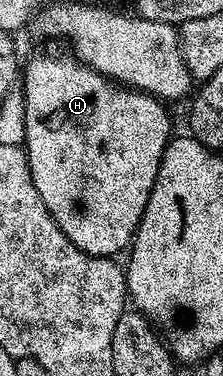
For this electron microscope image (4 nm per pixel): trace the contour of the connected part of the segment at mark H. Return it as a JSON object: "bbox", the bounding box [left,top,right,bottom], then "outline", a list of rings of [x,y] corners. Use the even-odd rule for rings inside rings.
{"bbox":[20,56,172,258],"outline":[[[34,56],[30,61],[25,61],[24,71],[20,76],[20,87],[22,90],[22,97],[24,98],[24,134],[26,135],[24,141],[24,147],[26,150],[26,157],[28,158],[28,166],[30,167],[30,173],[32,174],[32,182],[36,182],[36,190],[40,194],[40,198],[44,202],[44,206],[48,206],[48,210],[52,214],[52,218],[60,226],[60,230],[65,236],[73,242],[76,247],[88,254],[89,256],[108,256],[111,258],[117,257],[117,252],[125,253],[129,249],[134,234],[138,230],[138,224],[142,220],[144,210],[148,206],[148,198],[152,194],[152,186],[156,182],[156,174],[160,170],[160,162],[162,161],[162,155],[166,149],[166,145],[170,143],[172,139],[172,131],[170,132],[170,116],[166,113],[167,108],[160,100],[152,96],[147,96],[145,92],[140,92],[132,88],[125,87],[115,81],[109,80],[107,76],[102,76],[98,72],[93,72],[87,64],[78,63],[77,59],[69,58],[70,60],[61,60],[58,56]]]}

